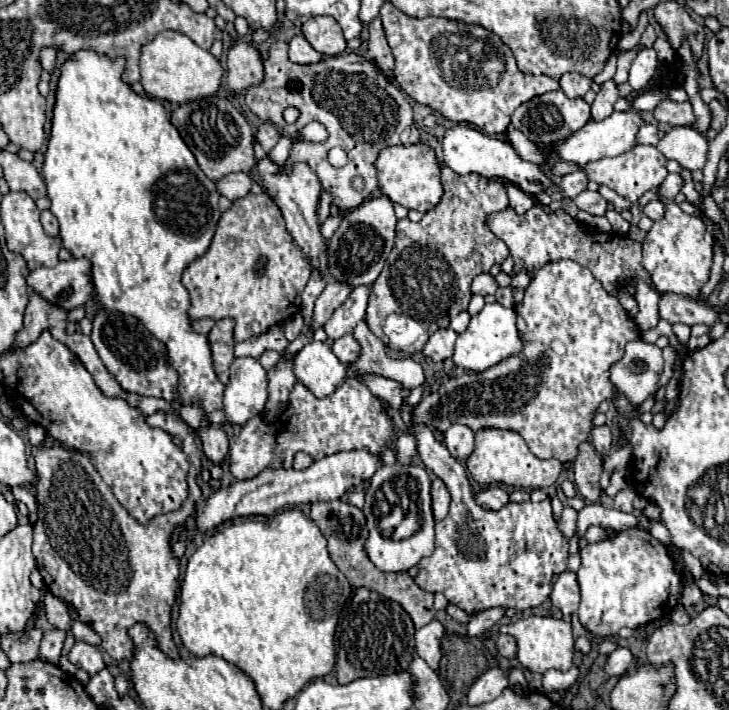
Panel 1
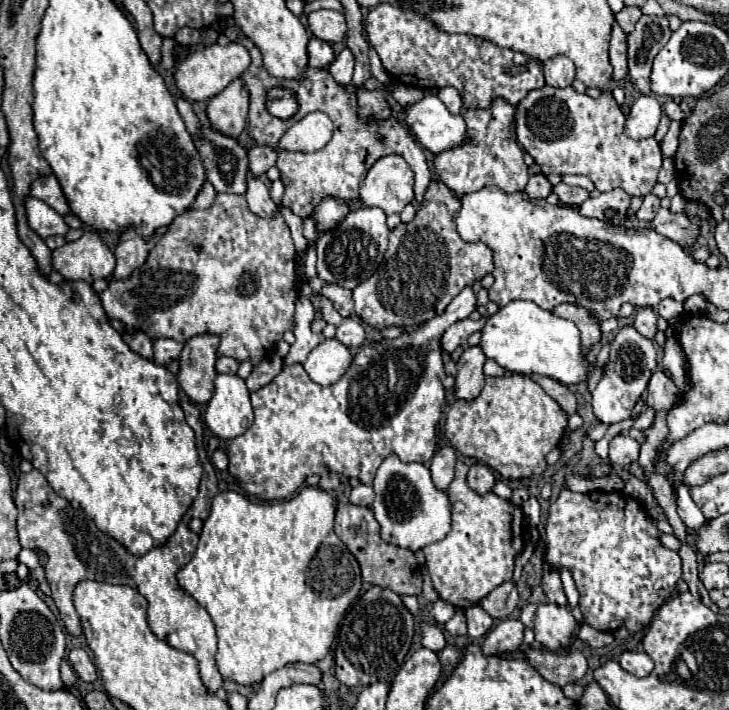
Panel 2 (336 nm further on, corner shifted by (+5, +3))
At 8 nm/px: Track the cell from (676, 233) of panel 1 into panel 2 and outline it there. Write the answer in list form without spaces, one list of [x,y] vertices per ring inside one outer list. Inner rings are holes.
[[[563,175],[563,181],[567,185],[575,185],[575,187],[583,187],[587,191],[593,191],[593,181],[585,175]]]

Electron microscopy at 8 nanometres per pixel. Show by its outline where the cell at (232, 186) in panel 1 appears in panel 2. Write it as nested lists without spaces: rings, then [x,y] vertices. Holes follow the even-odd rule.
[[[249,177],[247,179],[245,199],[247,199],[249,211],[255,213],[255,215],[259,215],[259,217],[271,217],[277,211],[277,205],[269,197],[267,185],[259,177]]]

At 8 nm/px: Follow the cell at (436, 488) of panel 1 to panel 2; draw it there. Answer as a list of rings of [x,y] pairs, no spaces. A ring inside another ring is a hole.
[[[443,447],[435,453],[431,463],[431,477],[439,491],[447,491],[455,477],[455,449]]]

